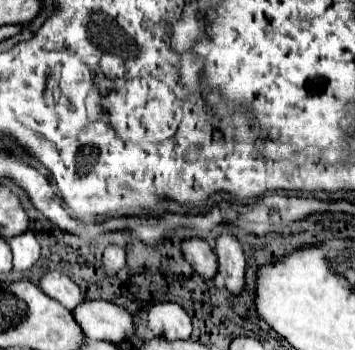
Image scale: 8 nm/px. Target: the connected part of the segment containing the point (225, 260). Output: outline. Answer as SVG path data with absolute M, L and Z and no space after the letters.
M222 233L216 239L216 255L218 255L218 273L224 277L226 289L238 295L244 287L244 253L240 241L232 233Z

